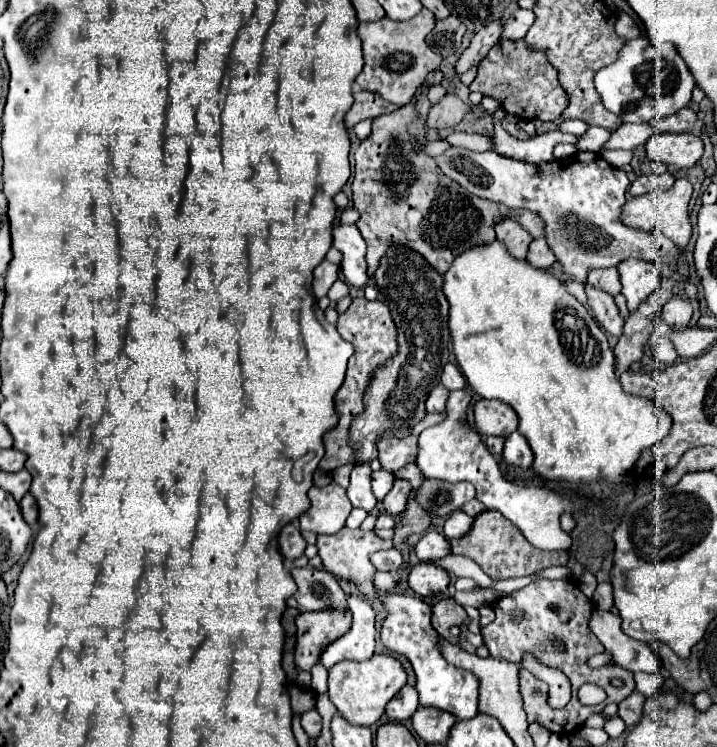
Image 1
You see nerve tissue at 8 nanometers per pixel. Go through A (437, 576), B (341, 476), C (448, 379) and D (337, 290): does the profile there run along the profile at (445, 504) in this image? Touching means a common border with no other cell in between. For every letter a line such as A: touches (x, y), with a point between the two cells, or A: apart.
A: apart
B: apart
C: apart
D: apart

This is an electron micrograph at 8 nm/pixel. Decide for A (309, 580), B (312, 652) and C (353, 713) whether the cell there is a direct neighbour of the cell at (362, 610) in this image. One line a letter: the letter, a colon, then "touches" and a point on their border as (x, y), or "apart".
A: touches (347, 603)
B: touches (338, 637)
C: touches (352, 660)

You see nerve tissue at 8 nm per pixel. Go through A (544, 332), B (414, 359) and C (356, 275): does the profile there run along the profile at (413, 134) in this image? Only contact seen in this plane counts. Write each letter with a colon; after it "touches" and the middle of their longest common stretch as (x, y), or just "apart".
A: touches (466, 251)
B: touches (410, 250)
C: touches (366, 251)

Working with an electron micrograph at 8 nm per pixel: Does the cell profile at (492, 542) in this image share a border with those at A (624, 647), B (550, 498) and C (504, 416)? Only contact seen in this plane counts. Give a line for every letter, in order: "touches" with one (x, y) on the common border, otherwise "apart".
A: apart
B: touches (523, 534)
C: apart

